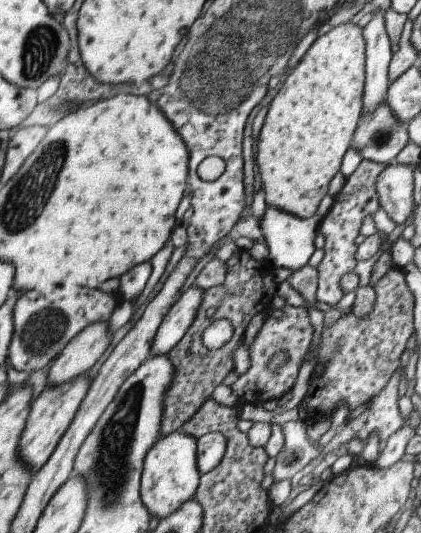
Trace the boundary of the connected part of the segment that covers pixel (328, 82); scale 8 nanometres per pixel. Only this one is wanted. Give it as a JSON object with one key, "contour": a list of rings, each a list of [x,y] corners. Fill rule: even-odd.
{"contour":[[[345,22],[331,27],[328,32],[315,39],[297,64],[283,76],[277,94],[267,106],[267,113],[257,138],[255,168],[259,172],[266,206],[301,219],[315,214],[321,198],[327,192],[329,180],[339,172],[341,158],[360,119],[364,66],[363,28]]]}

